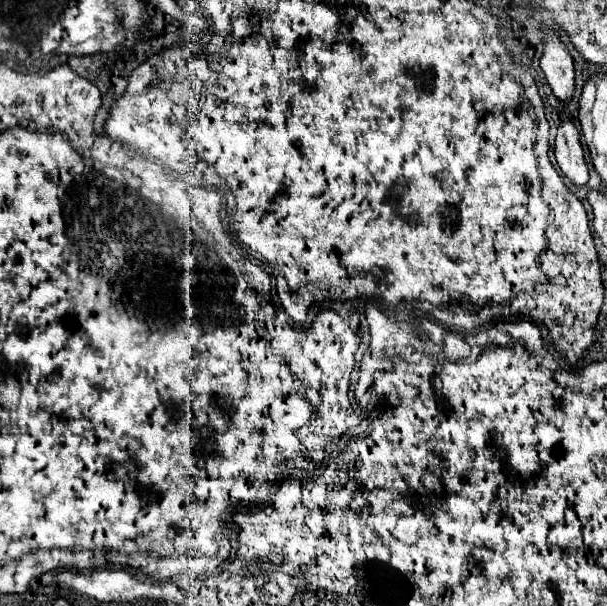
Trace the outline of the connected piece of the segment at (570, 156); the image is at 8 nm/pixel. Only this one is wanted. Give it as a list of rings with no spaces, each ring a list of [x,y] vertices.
[[[563,120],[559,124],[559,132],[555,140],[555,160],[559,170],[569,178],[571,184],[575,186],[587,184],[589,170],[583,158],[583,146],[577,128],[569,120]]]

